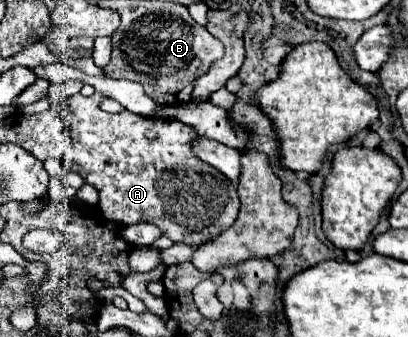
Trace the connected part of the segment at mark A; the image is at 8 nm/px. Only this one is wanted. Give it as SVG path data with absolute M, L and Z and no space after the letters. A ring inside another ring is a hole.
M82 94L66 100L62 118L68 124L76 164L84 166L80 174L98 188L98 206L104 218L118 224L152 222L172 242L200 246L224 232L238 216L240 200L234 184L202 162L194 152L198 132L168 118L142 118L122 112L110 114L100 108L102 94L84 98ZM198 168L206 168L200 172Z

